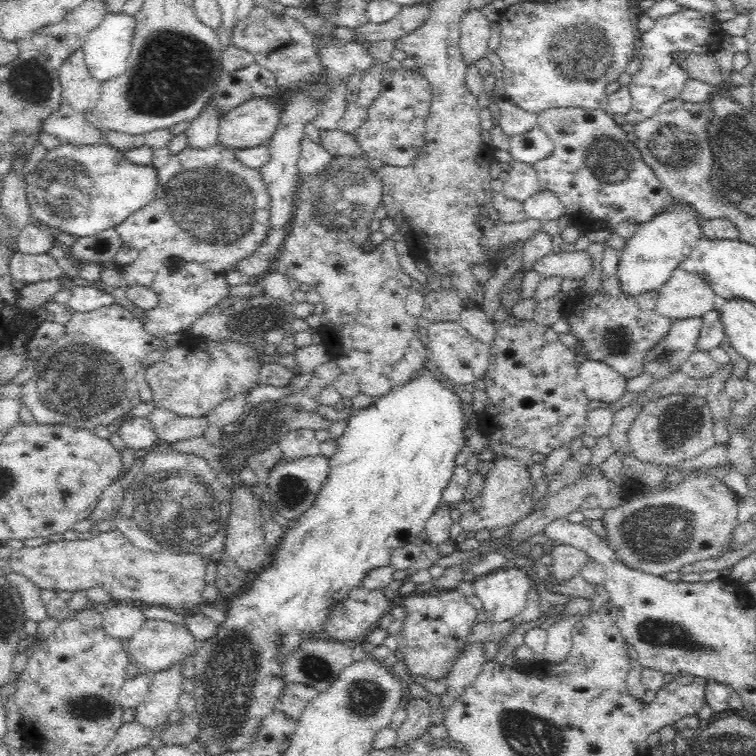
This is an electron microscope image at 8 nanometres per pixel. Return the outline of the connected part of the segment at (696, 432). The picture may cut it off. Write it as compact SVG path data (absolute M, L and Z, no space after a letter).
M669 394L648 401L642 407L640 414L634 419L627 432L628 444L631 454L640 462L646 464L658 464L658 466L676 466L684 460L700 456L704 450L716 446L714 439L714 421L712 420L711 408L707 405L707 399L699 396L688 396L680 394Z

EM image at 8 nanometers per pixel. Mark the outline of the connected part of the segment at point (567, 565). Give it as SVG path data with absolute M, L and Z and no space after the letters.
M559 545L550 549L552 565L549 567L550 574L557 582L570 580L580 574L582 566L589 562L589 557L582 550L568 545Z

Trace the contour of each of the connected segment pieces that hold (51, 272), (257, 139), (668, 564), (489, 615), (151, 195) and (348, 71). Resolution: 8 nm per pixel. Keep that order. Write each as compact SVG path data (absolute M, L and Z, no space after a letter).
M16 250L10 258L10 272L12 279L28 285L65 276L64 271L48 253L31 255L19 250Z
M252 98L223 115L218 142L234 150L265 144L279 126L281 112L271 98Z
M707 468L693 469L686 477L676 484L663 489L663 485L640 487L632 489L638 495L630 496L618 507L612 507L604 512L601 520L608 531L607 542L616 557L626 567L662 577L664 574L679 571L681 567L704 559L718 559L727 552L726 548L732 541L733 531L739 524L738 504L740 496L728 484L707 474Z
M508 564L502 570L496 570L492 574L478 576L472 582L476 597L482 601L483 610L487 620L494 622L504 622L505 620L514 618L523 611L528 600L528 594L531 590L528 574L521 570L519 564Z
M61 144L55 149L49 150L44 158L36 165L33 172L25 177L26 195L29 207L31 210L31 216L37 218L42 224L48 226L50 231L57 231L58 233L67 232L78 237L92 236L98 234L102 230L107 228L116 228L121 222L124 222L132 213L138 212L144 205L150 204L152 200L156 199L155 193L158 185L157 170L152 165L139 165L134 164L126 158L125 151L116 150L108 144L97 144L92 146L80 146L73 144Z
M336 38L332 44L318 44L315 48L331 81L345 80L355 71L366 72L370 66L374 66L370 50L365 50L360 43Z

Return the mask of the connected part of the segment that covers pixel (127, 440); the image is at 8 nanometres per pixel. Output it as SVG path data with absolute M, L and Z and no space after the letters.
M126 417L113 428L124 441L125 448L149 449L158 440L158 435L148 417Z

